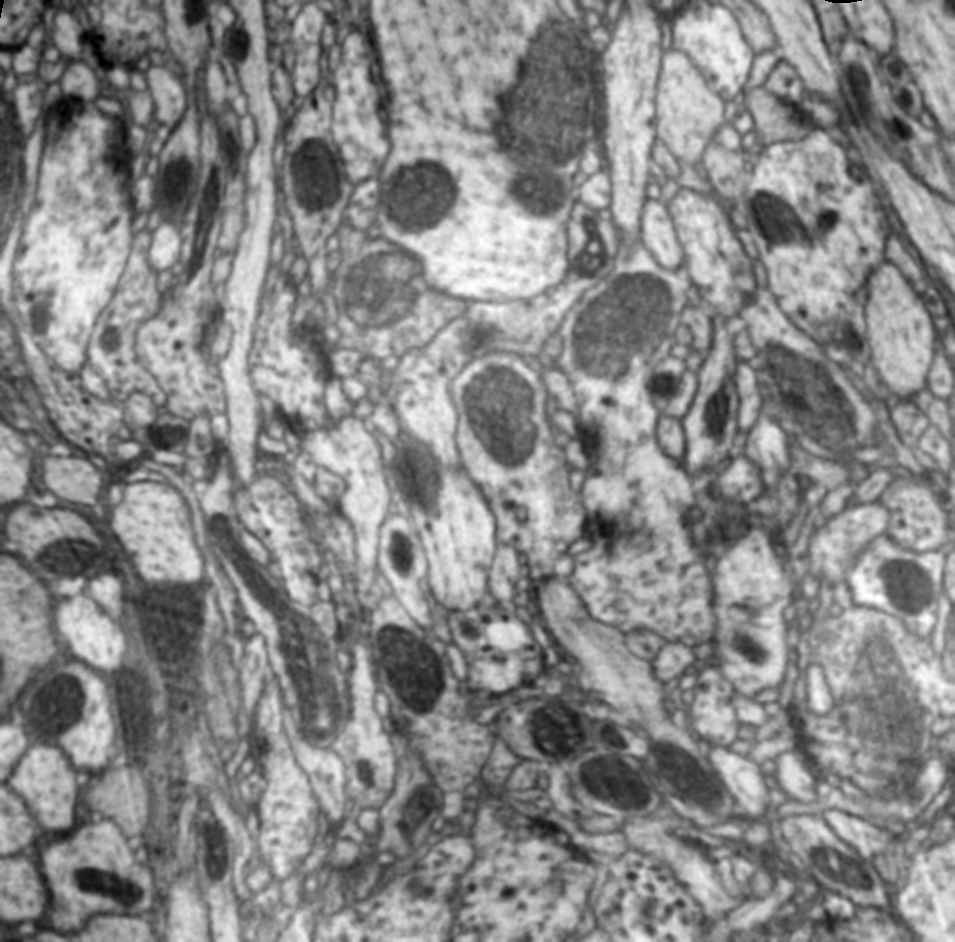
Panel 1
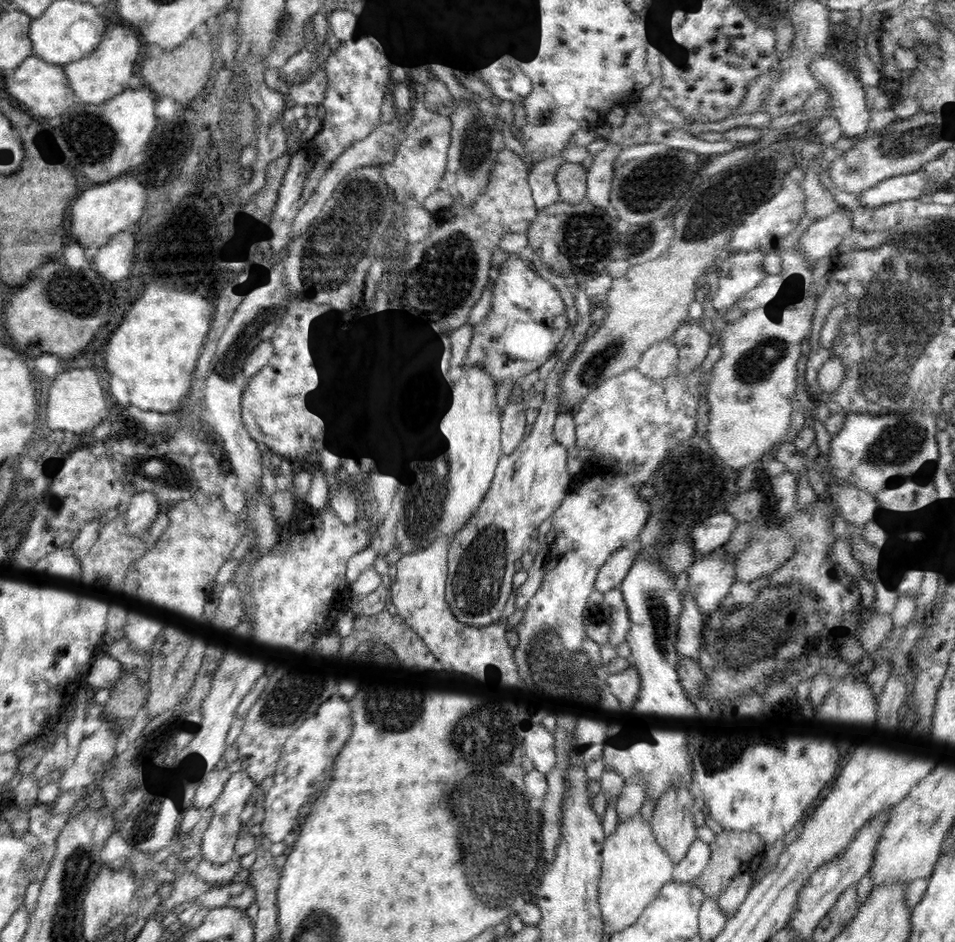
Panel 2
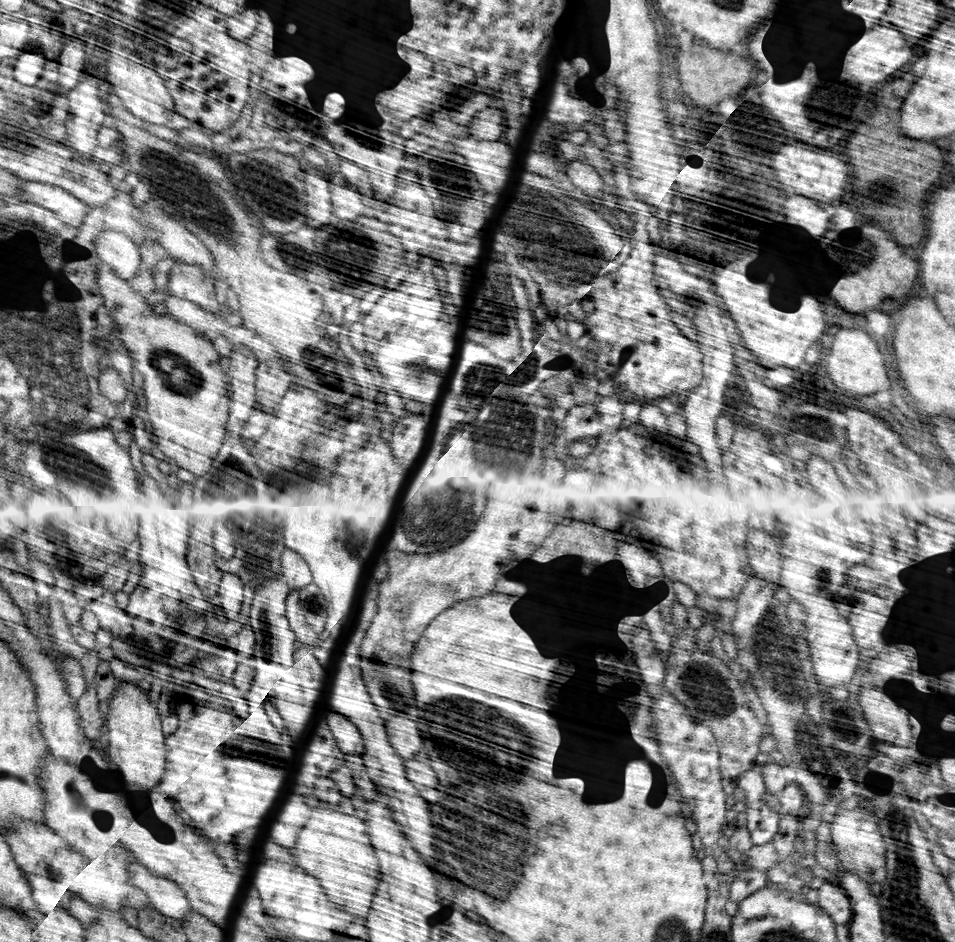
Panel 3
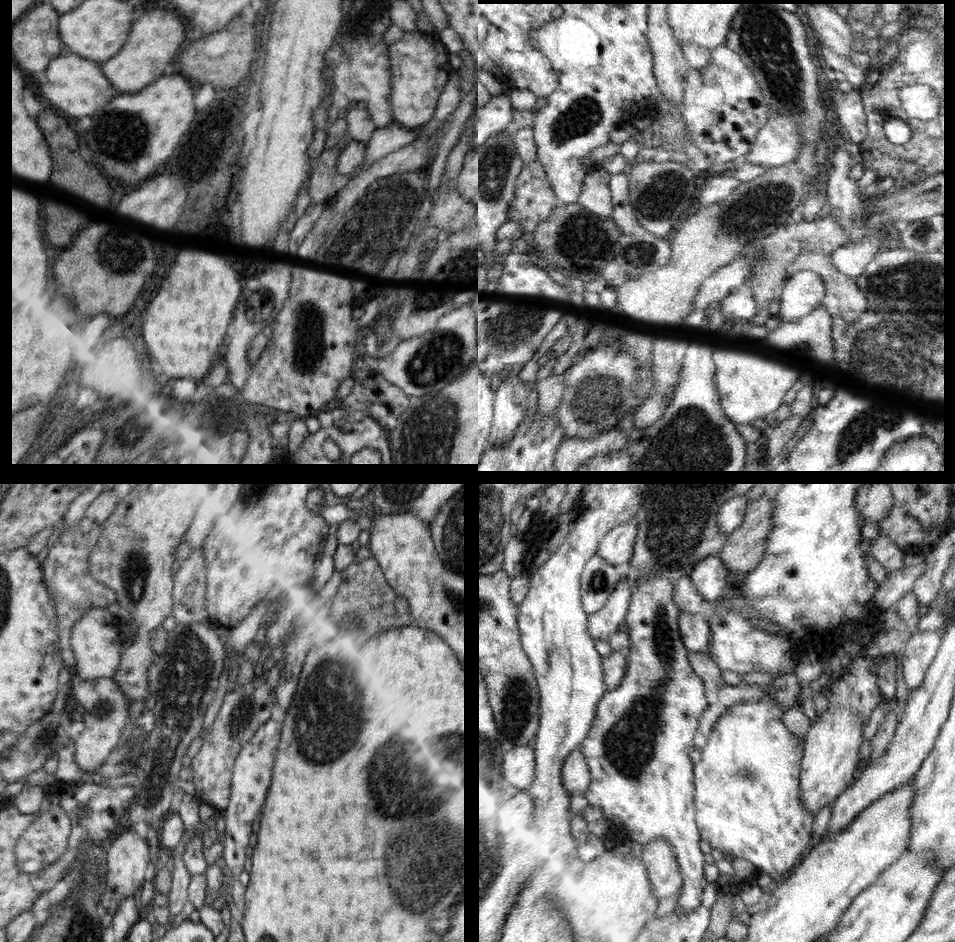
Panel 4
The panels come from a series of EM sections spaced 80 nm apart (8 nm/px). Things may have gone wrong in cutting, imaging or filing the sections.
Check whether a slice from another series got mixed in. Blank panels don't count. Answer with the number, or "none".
none

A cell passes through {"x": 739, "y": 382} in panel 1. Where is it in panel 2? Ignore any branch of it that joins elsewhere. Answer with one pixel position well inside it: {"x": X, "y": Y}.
{"x": 689, "y": 636}

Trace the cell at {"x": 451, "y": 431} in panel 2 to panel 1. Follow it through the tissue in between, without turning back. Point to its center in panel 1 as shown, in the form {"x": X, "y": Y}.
{"x": 456, "y": 531}

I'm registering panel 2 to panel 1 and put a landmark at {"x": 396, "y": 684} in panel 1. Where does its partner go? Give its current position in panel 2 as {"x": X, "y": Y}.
{"x": 430, "y": 254}

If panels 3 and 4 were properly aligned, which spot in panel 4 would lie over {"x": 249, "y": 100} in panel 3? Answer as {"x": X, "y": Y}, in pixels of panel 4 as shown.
{"x": 683, "y": 116}

